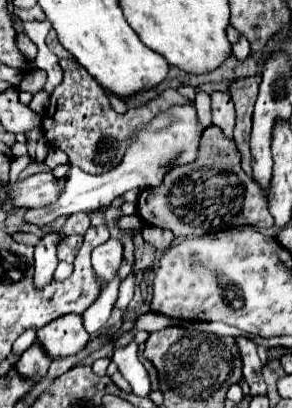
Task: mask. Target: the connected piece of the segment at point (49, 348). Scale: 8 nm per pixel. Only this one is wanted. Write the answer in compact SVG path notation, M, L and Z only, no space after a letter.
M63 315L37 331L37 343L51 359L77 355L89 343L89 339L91 337L83 327L81 315Z

